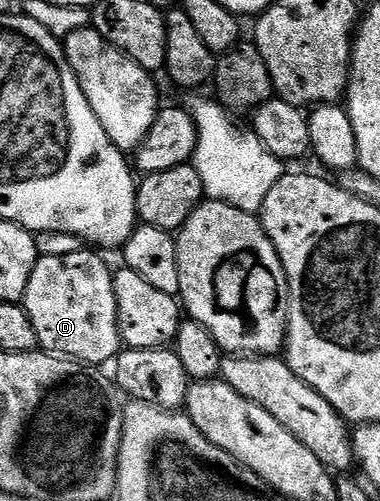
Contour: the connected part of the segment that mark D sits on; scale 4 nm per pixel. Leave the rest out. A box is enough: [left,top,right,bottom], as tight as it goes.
[21,250,121,366]

